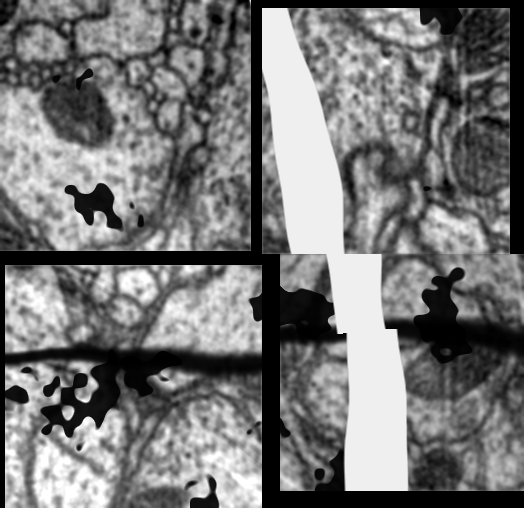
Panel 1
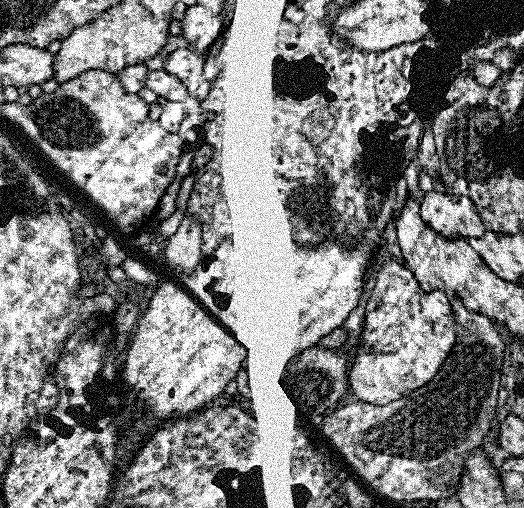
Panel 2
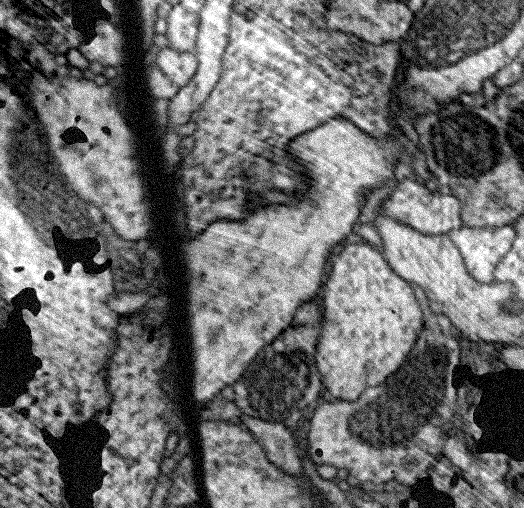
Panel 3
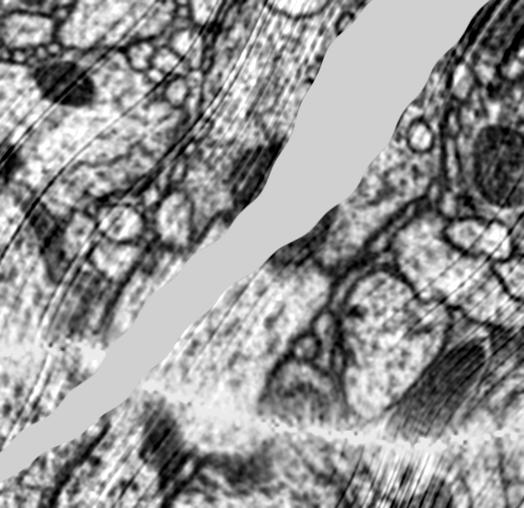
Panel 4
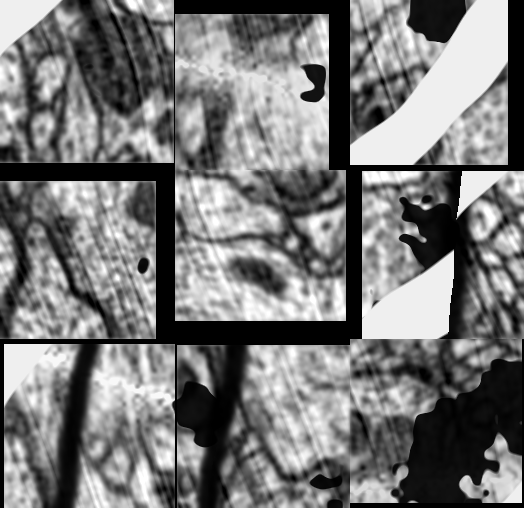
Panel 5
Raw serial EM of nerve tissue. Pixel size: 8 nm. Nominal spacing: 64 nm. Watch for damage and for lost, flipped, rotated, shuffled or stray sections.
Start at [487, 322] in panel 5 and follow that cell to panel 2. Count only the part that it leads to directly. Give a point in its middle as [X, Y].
[203, 157]

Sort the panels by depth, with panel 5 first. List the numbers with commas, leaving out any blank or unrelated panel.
5, 4, 2, 1, 3

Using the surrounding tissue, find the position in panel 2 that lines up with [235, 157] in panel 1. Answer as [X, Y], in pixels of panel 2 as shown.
[289, 152]

